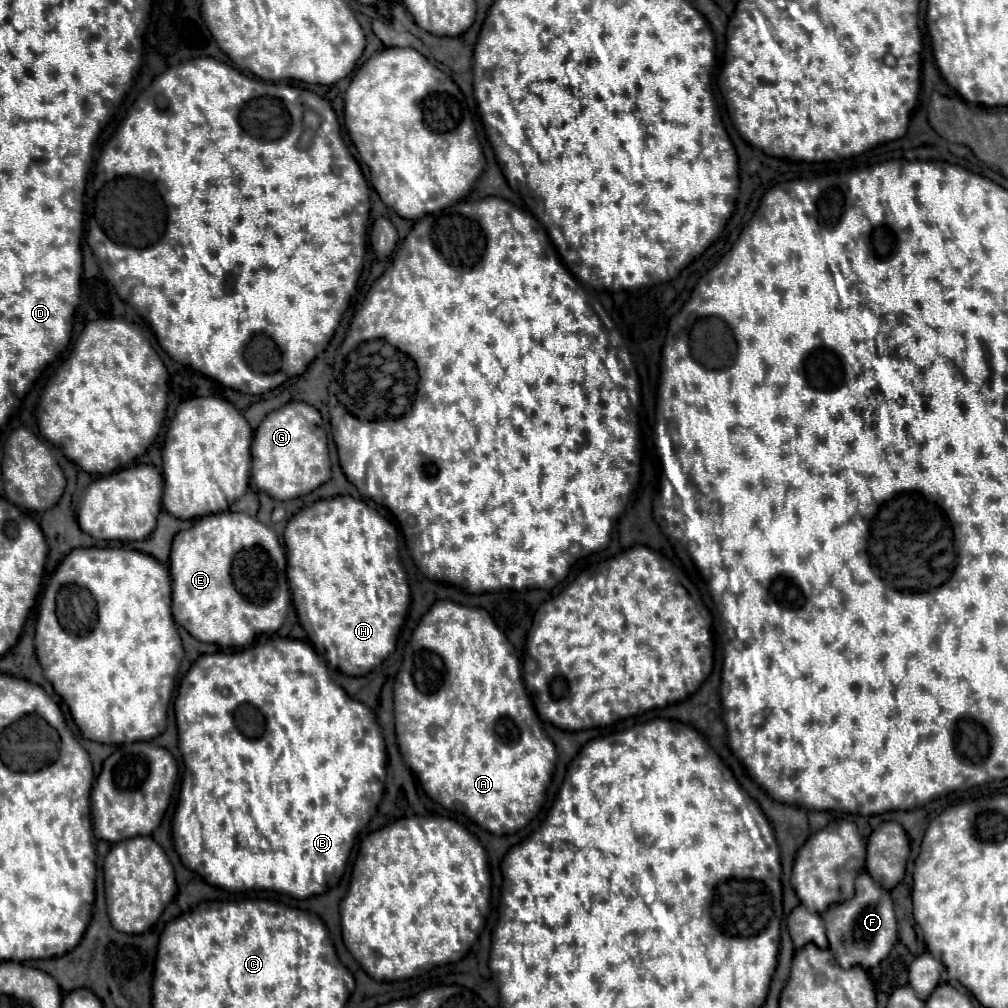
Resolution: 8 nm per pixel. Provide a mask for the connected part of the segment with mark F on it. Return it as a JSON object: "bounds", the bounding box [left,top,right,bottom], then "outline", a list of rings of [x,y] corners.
{"bounds":[822,872,898,970],"outline":[[[866,872],[856,878],[856,896],[848,902],[832,904],[822,914],[822,918],[826,922],[830,950],[842,968],[862,966],[868,970],[872,966],[878,966],[890,954],[898,938],[890,892],[878,886]]]}

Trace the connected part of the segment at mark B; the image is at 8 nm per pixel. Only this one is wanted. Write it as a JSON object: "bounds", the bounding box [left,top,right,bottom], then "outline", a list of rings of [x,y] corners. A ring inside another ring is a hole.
{"bounds":[172,638,386,898],"outline":[[[272,638],[264,644],[256,644],[252,648],[246,648],[246,650],[240,650],[240,652],[232,652],[232,654],[224,654],[224,652],[216,652],[216,654],[204,654],[198,662],[192,664],[192,668],[186,672],[186,676],[182,678],[180,686],[178,688],[178,696],[176,696],[176,702],[174,702],[174,710],[176,710],[176,724],[178,728],[178,746],[180,746],[180,752],[182,752],[182,760],[184,760],[185,772],[182,777],[182,790],[180,790],[180,800],[178,800],[178,806],[176,806],[176,814],[174,814],[174,822],[172,822],[172,838],[174,838],[174,846],[176,846],[176,852],[182,860],[182,864],[186,868],[190,868],[192,872],[200,874],[208,884],[212,886],[218,886],[222,890],[230,890],[230,892],[242,892],[242,890],[276,890],[276,892],[284,892],[292,898],[308,898],[308,896],[316,896],[316,894],[324,894],[328,892],[332,886],[336,886],[344,874],[344,868],[346,868],[346,860],[348,860],[348,854],[354,846],[354,840],[356,836],[364,830],[364,826],[368,824],[368,820],[376,814],[378,810],[378,804],[382,800],[382,794],[384,794],[384,782],[386,782],[386,744],[384,744],[384,738],[380,742],[380,726],[376,722],[376,716],[374,712],[364,706],[362,702],[350,698],[328,674],[328,664],[322,656],[318,656],[318,653],[310,643],[302,642],[302,640],[295,640],[290,638]]]}

